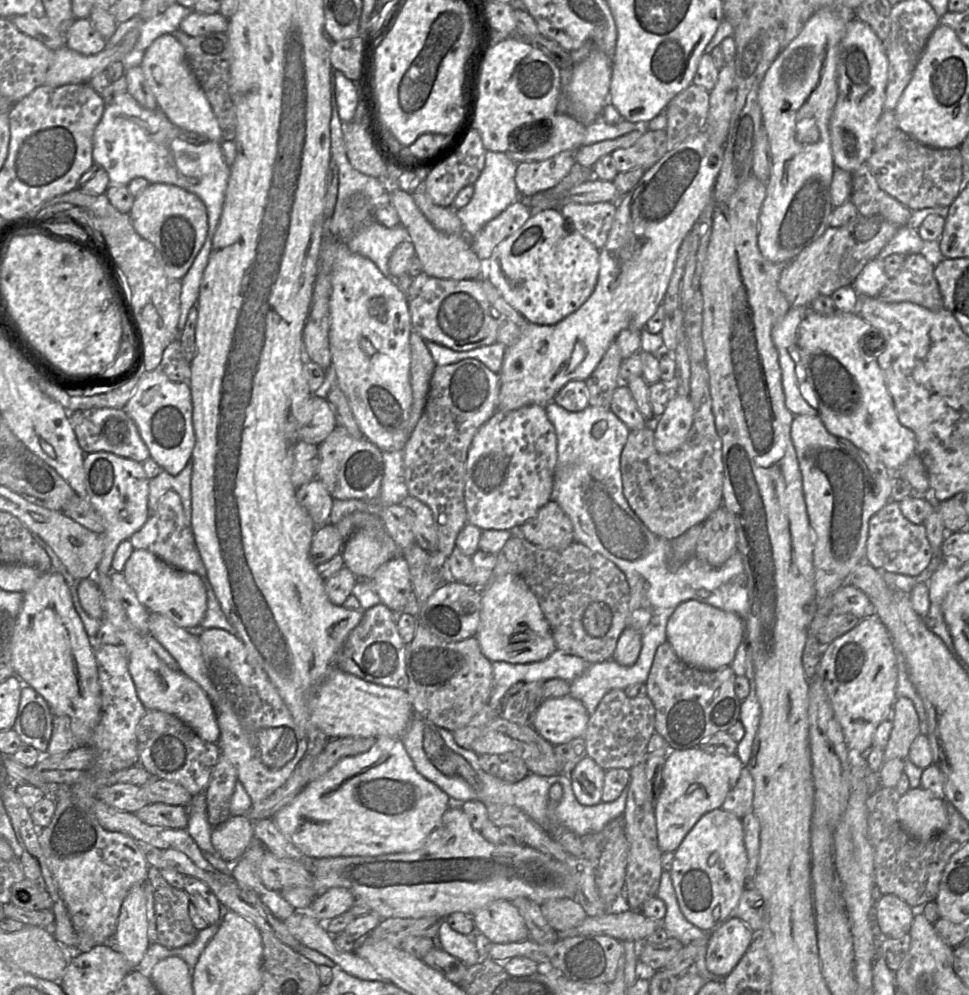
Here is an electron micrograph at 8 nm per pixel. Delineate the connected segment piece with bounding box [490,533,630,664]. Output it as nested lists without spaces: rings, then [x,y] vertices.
[[[516,533],[497,554],[490,582],[506,574],[520,576],[532,590],[550,627],[556,649],[582,658],[590,664],[613,659],[619,636],[626,628],[630,600],[626,577],[615,564],[578,542],[560,551],[542,549]]]

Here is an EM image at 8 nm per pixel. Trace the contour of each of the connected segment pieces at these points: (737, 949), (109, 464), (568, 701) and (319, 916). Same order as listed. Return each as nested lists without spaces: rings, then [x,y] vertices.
[[[732,915],[707,935],[705,963],[709,972],[725,978],[750,946],[754,933],[740,918]]]
[[[111,452],[85,454],[84,482],[87,499],[104,521],[102,534],[104,542],[103,558],[91,578],[99,580],[101,574],[109,575],[111,563],[118,545],[138,531],[149,518],[149,480],[143,464],[132,459],[117,456]]]
[[[567,695],[544,699],[533,715],[531,726],[554,746],[584,737],[588,714],[583,703]]]
[[[341,887],[331,888],[317,896],[307,912],[318,922],[325,923],[349,911],[355,900],[349,890]]]

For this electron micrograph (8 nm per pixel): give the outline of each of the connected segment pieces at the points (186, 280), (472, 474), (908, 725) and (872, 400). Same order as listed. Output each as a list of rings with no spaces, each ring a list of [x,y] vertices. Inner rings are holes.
[[[126,91],[124,93],[119,94],[116,96],[113,101],[109,104],[105,105],[102,117],[98,124],[95,127],[94,133],[93,133],[93,139],[92,139],[92,159],[95,164],[99,164],[103,167],[103,169],[107,172],[108,178],[109,178],[109,184],[110,185],[124,185],[127,186],[127,184],[134,178],[136,177],[143,177],[148,180],[149,183],[164,183],[164,184],[171,184],[175,185],[178,187],[181,187],[191,193],[194,193],[197,195],[204,203],[206,210],[207,210],[207,216],[208,216],[208,231],[207,235],[205,237],[205,241],[200,248],[197,256],[195,257],[191,267],[189,268],[188,272],[185,274],[183,279],[181,280],[181,285],[182,285],[182,290],[181,290],[181,295],[180,295],[180,316],[178,320],[178,328],[179,332],[181,332],[186,324],[188,313],[190,309],[194,306],[196,306],[198,297],[199,297],[199,290],[200,290],[200,284],[202,281],[202,277],[204,274],[204,270],[207,266],[208,263],[208,258],[211,252],[212,248],[212,239],[214,236],[214,233],[216,231],[217,225],[219,223],[219,219],[221,216],[222,208],[223,208],[223,203],[224,203],[224,198],[225,198],[225,191],[227,188],[227,183],[230,175],[230,167],[225,163],[223,159],[223,154],[221,150],[221,142],[215,142],[211,141],[205,137],[200,137],[199,135],[188,132],[186,130],[183,130],[182,128],[179,128],[175,124],[173,124],[167,117],[166,115],[159,109],[146,109],[139,105],[137,101]]]
[[[532,404],[494,415],[476,432],[465,466],[467,523],[481,530],[516,530],[552,499],[557,437],[545,406]]]
[[[896,699],[895,717],[890,739],[884,753],[884,763],[892,759],[906,760],[914,740],[921,734],[920,721],[912,700]]]
[[[800,306],[790,307],[774,326],[771,336],[778,351],[786,408],[794,416],[818,416],[830,434],[849,440],[896,475],[902,464],[916,453],[916,438],[909,428],[899,422],[876,354],[872,353],[868,342],[865,342],[867,335],[872,335],[871,330],[872,327],[858,314],[858,307],[852,313],[837,311],[832,315],[820,315],[811,306]],[[795,357],[806,372],[806,378],[801,382],[795,373],[797,366]],[[801,384],[808,384],[811,388],[814,396],[811,395],[810,401],[803,397]]]

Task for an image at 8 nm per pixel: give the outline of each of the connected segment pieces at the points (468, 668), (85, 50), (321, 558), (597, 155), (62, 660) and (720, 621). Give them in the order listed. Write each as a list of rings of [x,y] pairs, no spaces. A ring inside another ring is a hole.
[[[418,623],[413,640],[406,644],[405,669],[413,713],[424,723],[450,732],[465,727],[486,706],[490,699],[492,662],[481,652],[476,637],[446,642]]]
[[[88,18],[73,21],[65,33],[65,45],[85,56],[95,55],[107,47],[106,40]]]
[[[327,523],[316,529],[309,550],[311,562],[317,566],[340,554],[344,541],[335,525]]]
[[[638,127],[638,129],[615,139],[582,145],[574,152],[575,161],[583,167],[592,168],[601,157],[611,154],[616,149],[634,145],[646,131],[646,127]]]
[[[54,570],[41,573],[34,586],[23,594],[22,607],[15,618],[11,661],[15,676],[45,699],[53,716],[67,716],[70,719],[75,747],[88,745],[100,721],[101,695],[93,640],[87,635],[73,606],[68,583],[63,575]]]
[[[696,600],[679,604],[666,626],[667,642],[676,655],[687,665],[704,670],[719,670],[730,666],[745,637],[745,622],[738,615]]]

